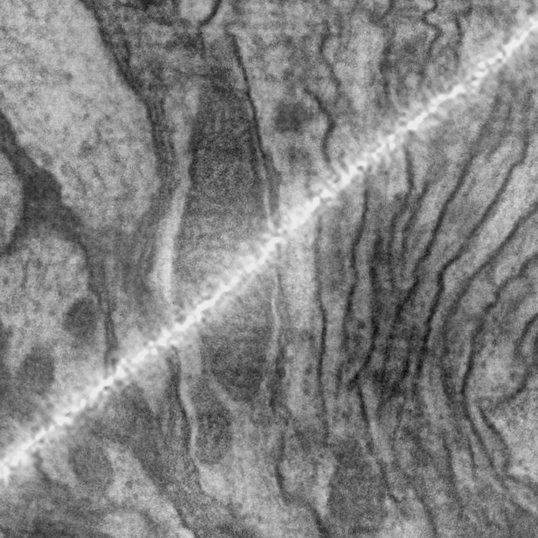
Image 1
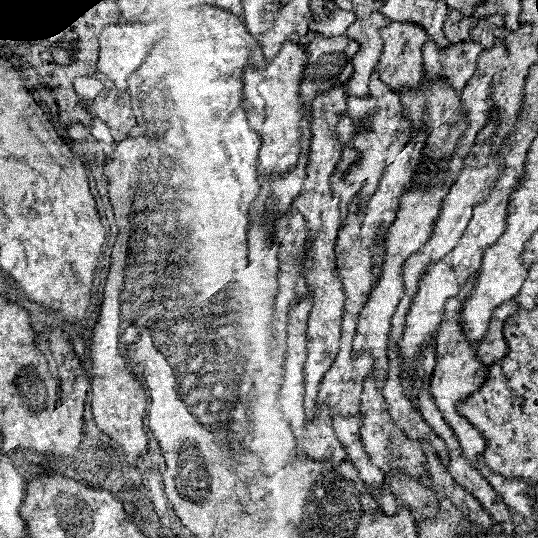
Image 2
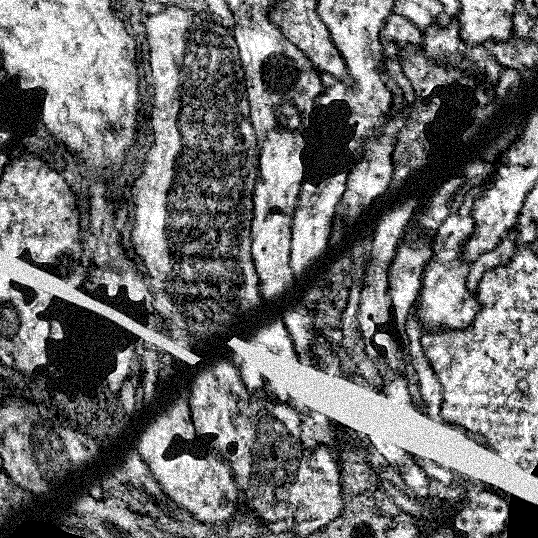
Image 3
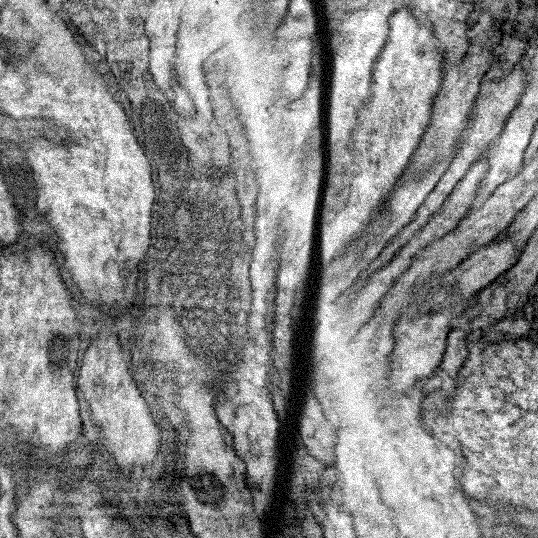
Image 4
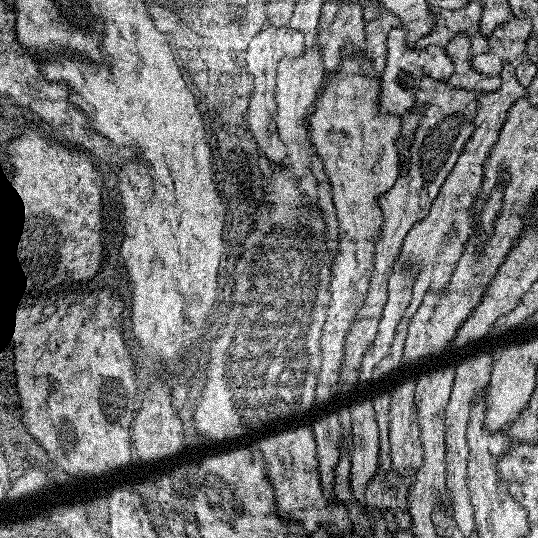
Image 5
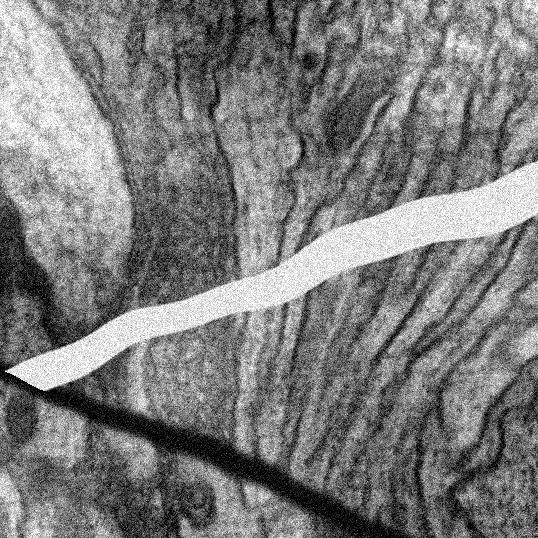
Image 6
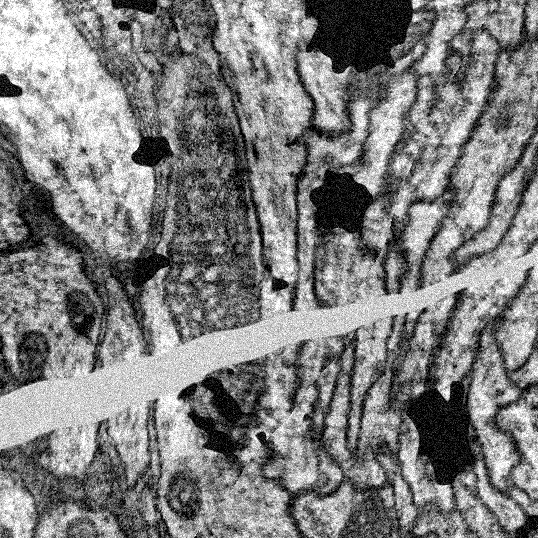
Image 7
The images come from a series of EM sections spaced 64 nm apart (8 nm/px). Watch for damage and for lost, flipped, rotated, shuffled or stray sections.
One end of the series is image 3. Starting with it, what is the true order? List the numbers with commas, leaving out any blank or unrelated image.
3, 1, 2, 7, 6, 5, 4

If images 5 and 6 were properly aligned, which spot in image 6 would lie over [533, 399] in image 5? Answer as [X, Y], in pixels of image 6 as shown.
[484, 440]

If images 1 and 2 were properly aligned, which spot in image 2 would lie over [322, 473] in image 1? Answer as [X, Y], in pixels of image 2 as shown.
[293, 476]

